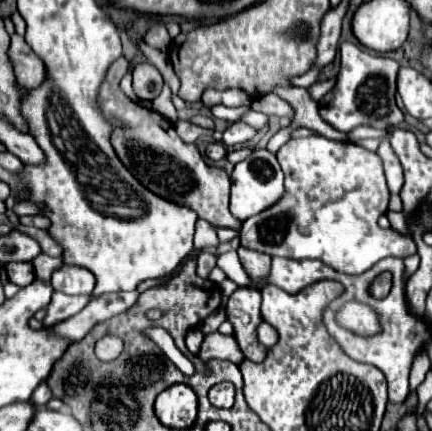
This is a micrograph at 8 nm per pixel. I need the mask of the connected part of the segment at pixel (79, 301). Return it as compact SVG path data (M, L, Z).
M54 291L52 301L48 305L48 315L42 323L50 327L50 325L56 325L58 321L66 321L68 317L80 313L88 305L90 299L92 299L92 295L82 297L82 295L66 295L66 293Z

